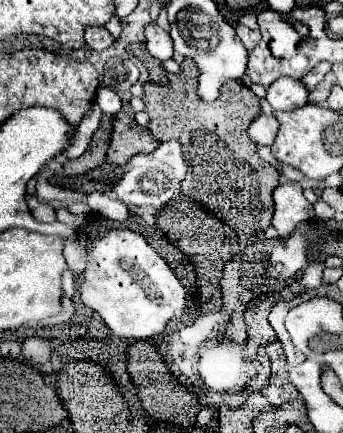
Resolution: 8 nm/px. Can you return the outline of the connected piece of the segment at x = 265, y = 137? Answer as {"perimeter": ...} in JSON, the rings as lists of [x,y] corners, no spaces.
{"perimeter":[[[259,113],[255,121],[249,125],[249,135],[257,145],[271,145],[273,137],[277,135],[277,129],[279,129],[279,121],[275,115]]]}

